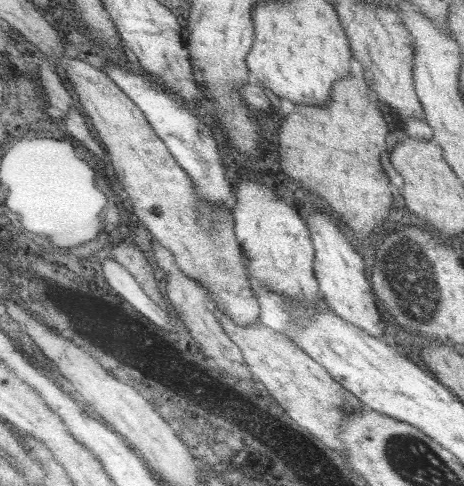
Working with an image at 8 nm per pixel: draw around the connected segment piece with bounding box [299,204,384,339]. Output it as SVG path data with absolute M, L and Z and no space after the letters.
M304 204L299 212L307 224L310 238L316 252L314 254L313 269L320 284L320 296L326 302L334 314L338 314L344 322L354 324L356 328L362 328L364 332L370 332L370 336L380 336L384 332L384 320L380 314L376 314L376 298L374 298L373 288L371 287L366 271L364 270L364 258L360 248L352 248L346 236L336 228L335 218L328 218L324 214L312 212L316 206Z

